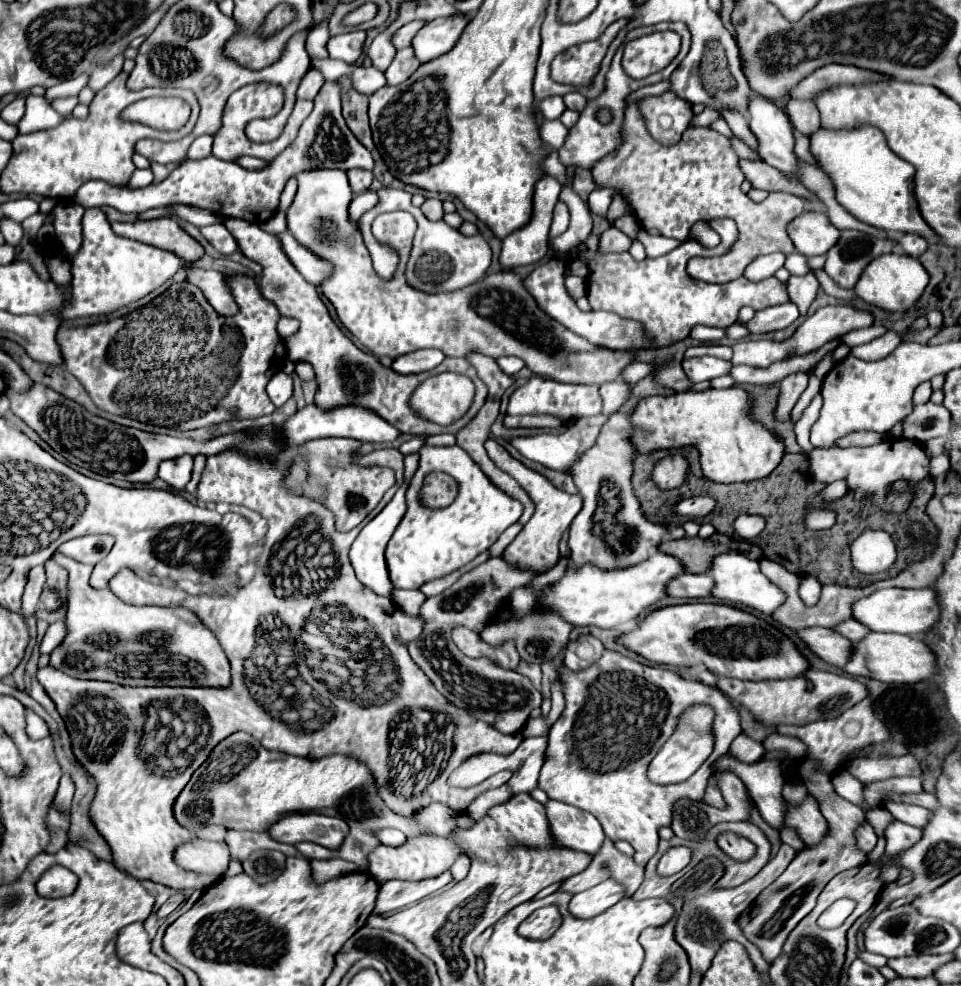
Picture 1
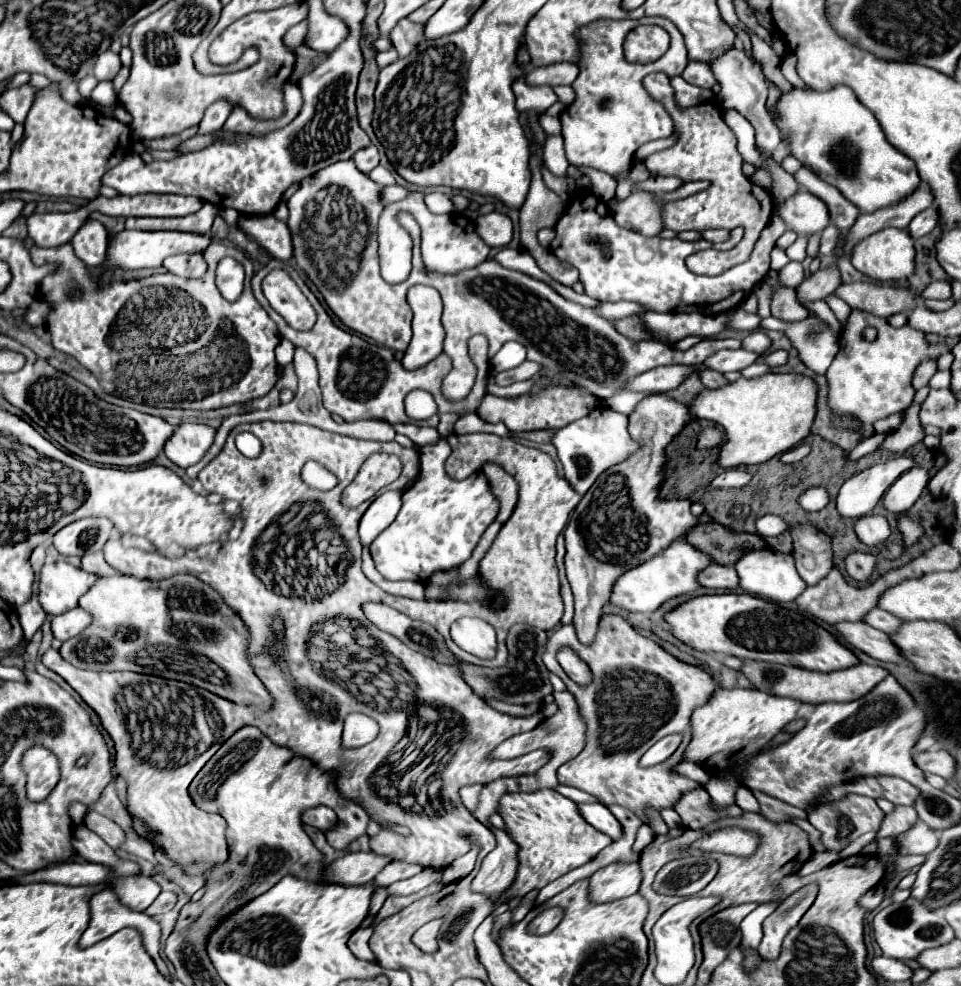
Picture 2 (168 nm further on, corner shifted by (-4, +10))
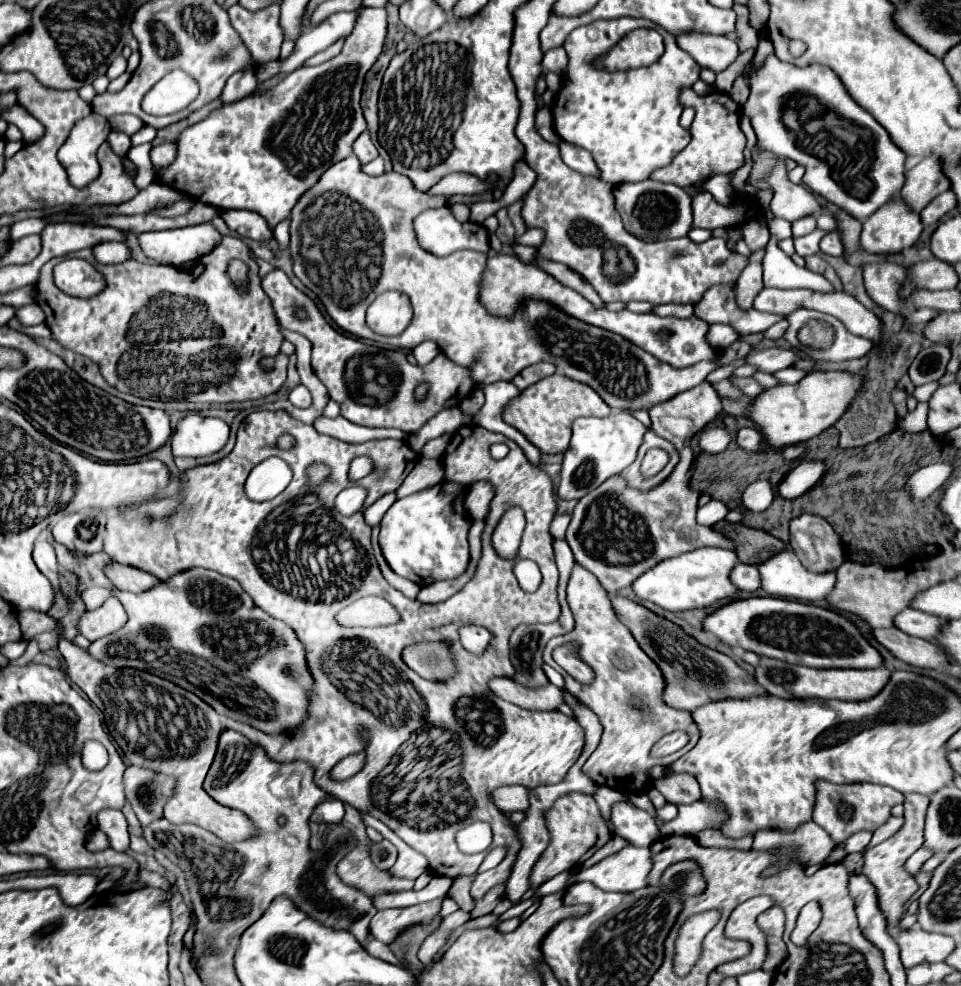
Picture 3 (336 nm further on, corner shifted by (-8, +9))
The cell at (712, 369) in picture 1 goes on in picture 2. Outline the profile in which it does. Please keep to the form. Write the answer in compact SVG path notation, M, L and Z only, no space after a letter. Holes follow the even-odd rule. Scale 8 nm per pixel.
M736 349L736 351L716 351L712 353L712 357L704 359L704 367L714 369L718 373L726 373L726 371L740 371L748 365L752 365L758 359L756 353L744 351L744 349Z

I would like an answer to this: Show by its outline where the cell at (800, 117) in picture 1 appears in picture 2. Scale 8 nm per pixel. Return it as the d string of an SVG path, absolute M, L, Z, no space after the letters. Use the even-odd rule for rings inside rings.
M794 53L784 55L784 59L782 59L782 73L784 73L784 77L786 77L796 89L810 89L808 85L804 85L804 81L800 81L800 77L798 77L798 73L796 73L796 55L794 55Z

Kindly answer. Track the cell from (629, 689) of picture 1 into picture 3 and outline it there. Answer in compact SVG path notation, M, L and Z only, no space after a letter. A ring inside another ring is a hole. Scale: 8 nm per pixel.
M576 564L568 582L568 604L572 608L576 628L564 636L556 636L548 642L544 650L544 662L556 668L564 680L566 690L586 704L604 726L602 740L594 754L584 764L584 772L594 778L598 786L612 786L614 790L624 792L626 782L638 774L638 784L630 784L632 790L640 790L646 786L646 772L654 764L662 764L660 758L652 758L648 752L652 746L666 734L674 730L684 730L690 736L690 742L680 750L682 754L696 746L698 728L690 716L690 712L680 712L662 702L664 678L660 668L642 652L630 630L616 618L608 592L600 586L598 578L584 570L584 566ZM560 644L576 644L578 656L584 664L594 670L592 684L582 684L574 680L562 666L558 666L552 658L552 652Z

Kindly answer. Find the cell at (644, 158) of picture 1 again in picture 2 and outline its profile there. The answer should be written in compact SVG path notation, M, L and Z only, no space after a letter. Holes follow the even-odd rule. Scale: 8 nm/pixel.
M650 73L644 77L644 89L654 101L660 101L668 115L674 121L674 135L678 135L678 141L658 153L652 153L646 157L644 165L653 176L678 177L687 181L710 181L710 187L690 195L686 199L670 201L662 205L662 223L666 229L672 231L688 231L688 229L708 229L708 227L724 227L734 229L738 225L744 225L746 239L742 239L734 249L730 251L700 251L696 255L690 255L686 259L686 265L690 271L698 275L720 275L728 271L730 267L748 261L762 229L768 223L770 217L770 193L754 183L750 183L748 177L742 173L742 155L736 149L736 135L732 129L724 123L722 107L718 103L702 103L690 109L678 109L674 103L674 91L670 87L670 79L666 73Z

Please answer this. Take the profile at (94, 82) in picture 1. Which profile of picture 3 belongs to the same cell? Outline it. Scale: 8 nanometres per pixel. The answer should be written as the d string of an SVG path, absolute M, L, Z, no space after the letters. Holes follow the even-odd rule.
M118 56L118 58L110 64L106 76L108 76L110 80L114 80L114 78L118 78L120 74L124 74L124 70L126 70L126 58L124 58L124 56Z

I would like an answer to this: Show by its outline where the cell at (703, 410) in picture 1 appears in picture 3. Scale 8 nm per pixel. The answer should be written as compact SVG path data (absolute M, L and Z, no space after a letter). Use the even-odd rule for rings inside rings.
M810 372L798 384L780 384L762 392L750 406L750 418L764 432L766 444L780 450L788 444L806 442L838 422L860 392L862 378L852 372Z

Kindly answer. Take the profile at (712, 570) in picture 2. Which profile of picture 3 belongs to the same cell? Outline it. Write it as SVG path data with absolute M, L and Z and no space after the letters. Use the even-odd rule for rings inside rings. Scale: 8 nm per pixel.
M738 564L732 572L732 582L746 592L760 590L760 572L754 564Z

